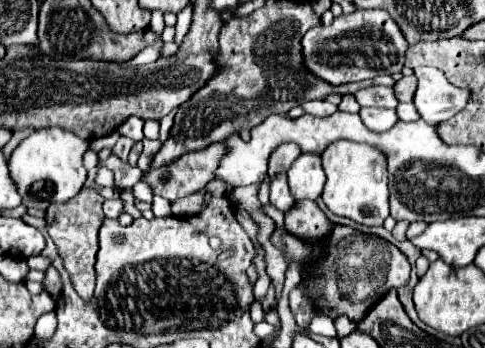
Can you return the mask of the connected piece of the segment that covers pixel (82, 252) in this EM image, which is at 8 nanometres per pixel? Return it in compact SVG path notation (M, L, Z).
M83 188L79 196L75 196L71 202L59 204L59 206L49 206L45 220L47 220L47 230L49 236L53 238L59 256L63 258L63 266L71 276L75 292L83 298L89 300L95 288L95 254L97 254L97 234L99 226L103 224L103 202L105 198L91 188Z

